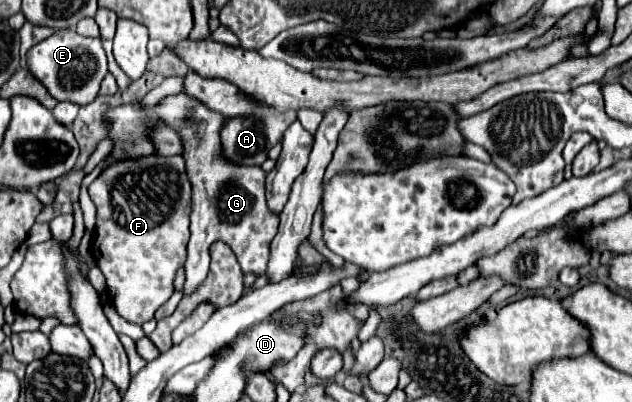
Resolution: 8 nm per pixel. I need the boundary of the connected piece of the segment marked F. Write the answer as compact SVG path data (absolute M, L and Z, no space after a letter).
M150 156L140 160L116 162L90 184L88 192L98 208L92 256L106 276L110 302L124 320L132 324L144 324L146 320L152 320L154 312L172 296L174 274L186 262L186 244L190 238L190 180L186 178L184 158Z

